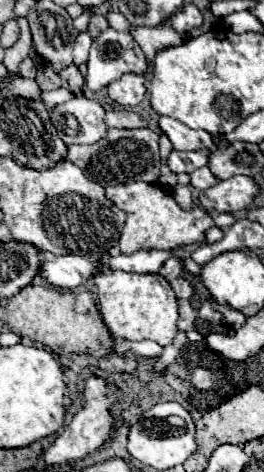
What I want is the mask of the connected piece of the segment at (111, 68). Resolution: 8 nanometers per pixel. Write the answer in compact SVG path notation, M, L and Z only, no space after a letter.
M106 28L90 48L86 86L92 92L100 92L112 80L126 72L146 74L148 62L140 46L126 32Z

